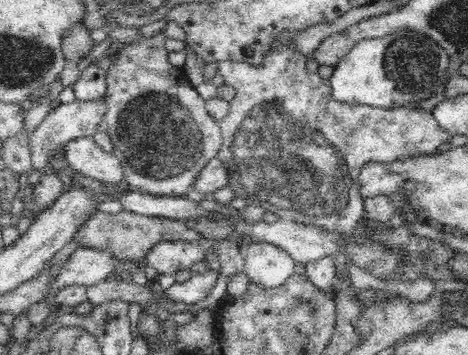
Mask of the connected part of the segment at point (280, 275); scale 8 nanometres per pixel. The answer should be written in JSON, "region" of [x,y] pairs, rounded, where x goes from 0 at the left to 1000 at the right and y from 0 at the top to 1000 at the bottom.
{"region":[[[536,682],[526,707],[521,766],[536,794],[588,808],[630,775],[630,749],[637,738],[600,693]]]}

